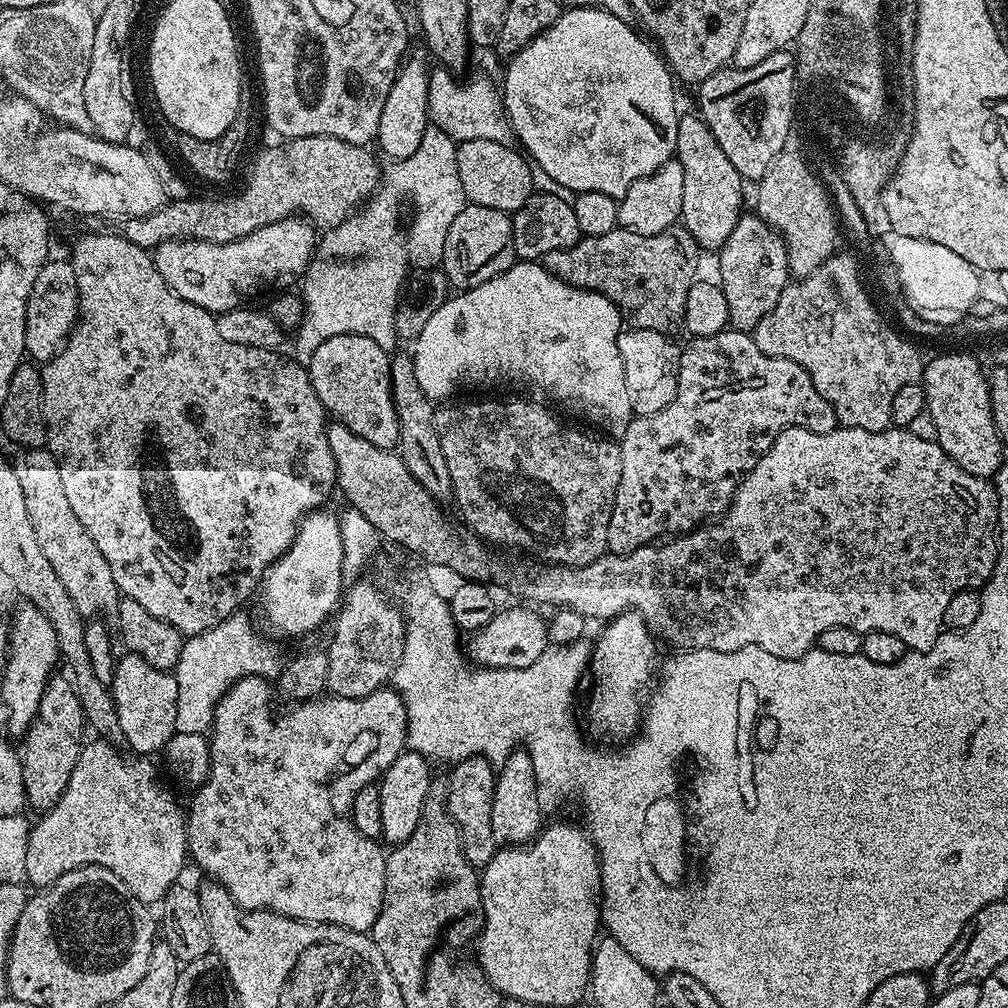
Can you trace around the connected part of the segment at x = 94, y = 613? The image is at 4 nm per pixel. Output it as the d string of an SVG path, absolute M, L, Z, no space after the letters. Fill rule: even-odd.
M28 450L23 455L20 461L15 461L14 467L42 554L46 554L50 566L54 566L54 574L58 574L62 586L66 586L66 594L74 598L74 606L85 618L111 617L120 607L120 591L114 582L114 574L110 574L110 565L106 558L102 558L102 550L98 550L94 538L86 534L86 526L78 522L70 501L66 499L58 462L47 450Z

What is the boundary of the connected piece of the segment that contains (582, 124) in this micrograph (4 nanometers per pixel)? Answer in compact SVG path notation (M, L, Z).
M568 8L561 11L560 17L542 35L535 36L522 51L517 52L507 61L508 69L504 72L502 95L505 112L512 123L519 147L527 153L536 166L541 167L555 181L569 187L577 194L601 192L617 198L622 197L626 194L626 190L630 190L630 186L634 186L634 182L654 174L667 160L675 157L678 122L680 121L678 111L676 112L675 86L677 87L677 85L674 83L674 77L667 63L662 59L661 53L643 35L640 37L634 29L632 24L622 22L622 18L614 18L614 14L606 14L597 8Z

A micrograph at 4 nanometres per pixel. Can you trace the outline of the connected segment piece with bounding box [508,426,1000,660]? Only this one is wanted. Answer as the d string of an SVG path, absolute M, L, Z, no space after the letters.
M837 426L833 432L814 434L814 430L805 428L784 428L774 438L770 450L758 458L754 470L746 474L746 478L738 486L732 499L732 505L724 511L724 515L715 522L709 522L692 532L683 533L663 542L647 544L645 548L634 550L628 556L605 554L599 556L581 568L570 568L567 564L516 564L509 574L508 580L516 587L520 596L533 605L556 604L552 606L570 608L579 616L607 622L624 612L636 612L646 622L653 637L661 641L669 640L680 650L701 648L702 650L718 650L733 652L746 646L758 646L762 650L770 650L778 658L793 660L802 654L811 652L817 638L830 626L850 626L861 634L865 632L885 632L894 634L894 638L902 638L906 646L913 652L928 652L934 646L944 628L946 605L954 594L969 590L979 590L992 577L996 559L1000 553L998 543L998 498L995 483L983 476L966 474L962 466L958 466L942 450L937 441L927 441L915 437L906 428L895 426L885 432L871 432L861 428L845 428Z

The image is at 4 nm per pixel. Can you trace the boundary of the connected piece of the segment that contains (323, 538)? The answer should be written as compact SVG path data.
M328 510L314 511L300 523L294 542L286 554L273 562L262 581L264 597L260 600L260 608L264 611L269 630L273 632L271 635L304 636L314 631L328 615L329 619L341 603L344 576L340 521Z

